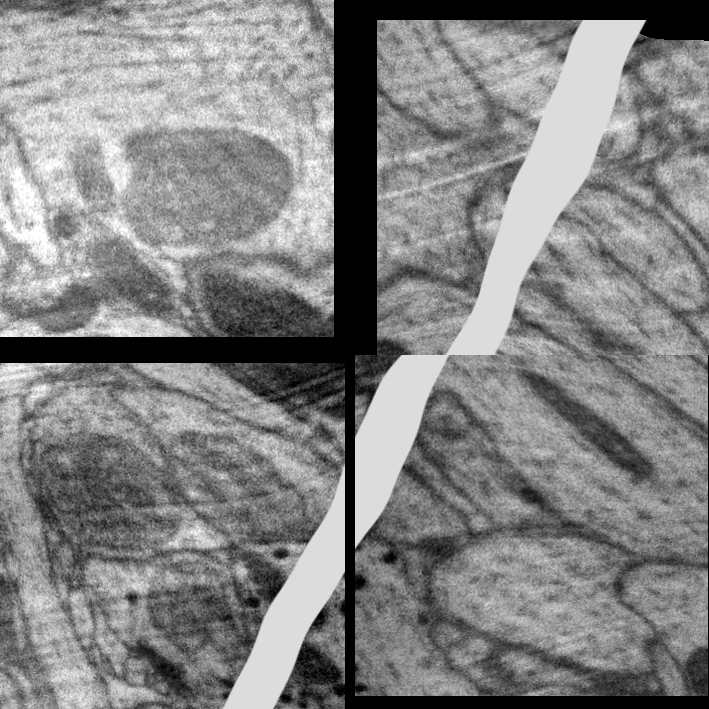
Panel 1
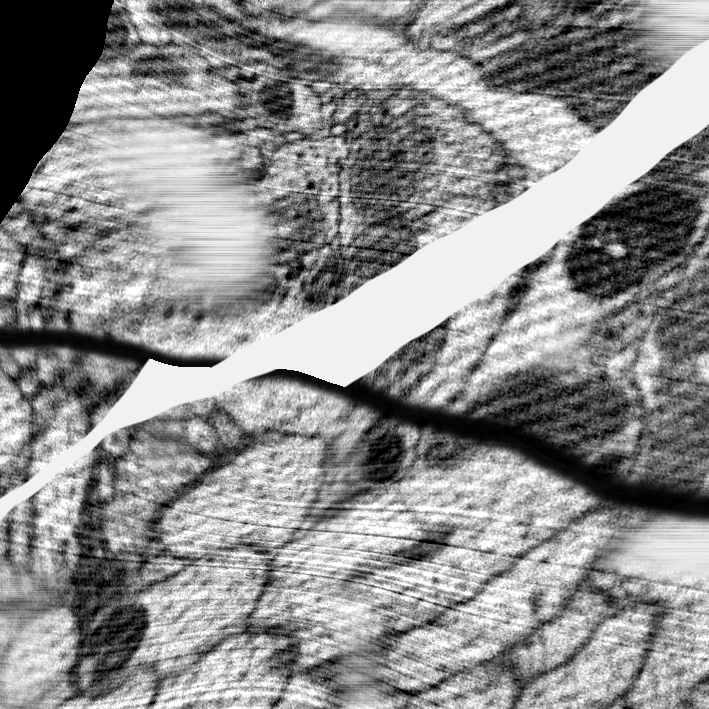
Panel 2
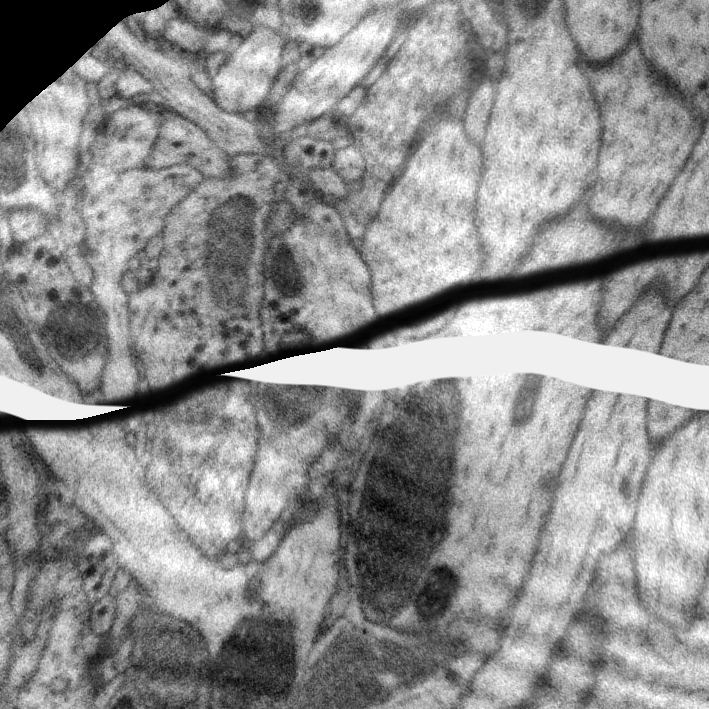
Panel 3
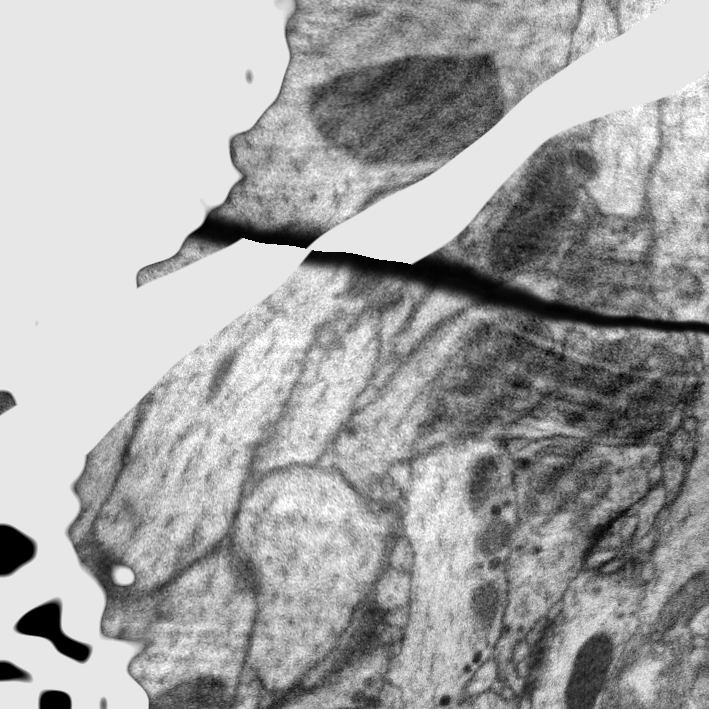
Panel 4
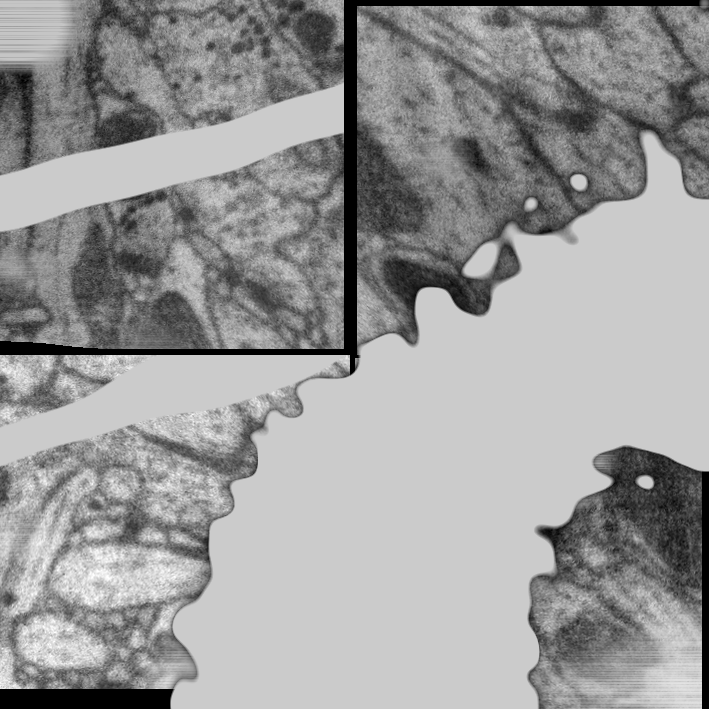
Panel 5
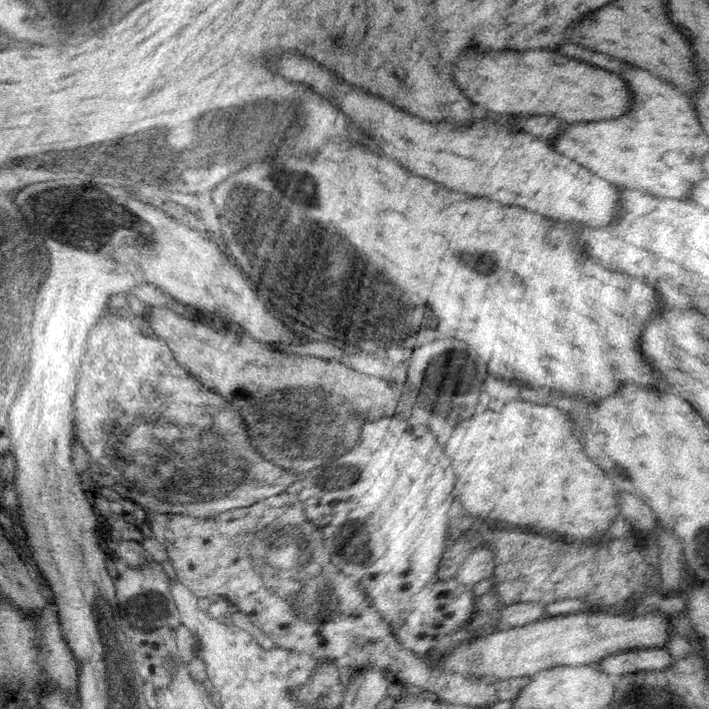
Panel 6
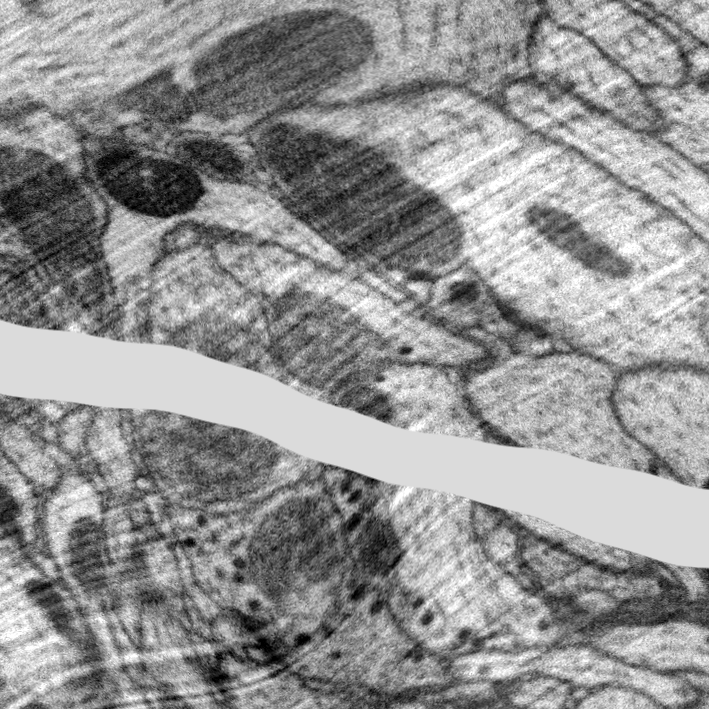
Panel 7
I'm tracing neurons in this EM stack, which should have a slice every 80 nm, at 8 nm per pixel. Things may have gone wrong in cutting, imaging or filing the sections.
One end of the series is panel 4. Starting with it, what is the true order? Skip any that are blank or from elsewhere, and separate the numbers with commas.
4, 1, 7, 2, 6, 3, 5

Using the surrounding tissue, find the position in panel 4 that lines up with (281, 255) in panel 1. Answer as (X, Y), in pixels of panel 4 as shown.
(359, 187)

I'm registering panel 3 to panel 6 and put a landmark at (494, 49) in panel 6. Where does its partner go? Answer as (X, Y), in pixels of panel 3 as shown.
(693, 591)

